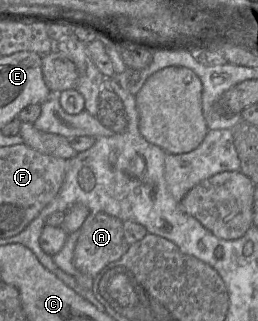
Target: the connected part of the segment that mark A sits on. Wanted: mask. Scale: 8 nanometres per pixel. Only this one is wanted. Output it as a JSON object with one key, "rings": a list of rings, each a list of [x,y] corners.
{"rings":[[[90,213],[79,229],[74,249],[74,265],[94,278],[128,250],[123,221],[106,213]]]}

